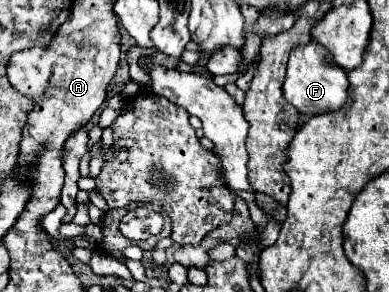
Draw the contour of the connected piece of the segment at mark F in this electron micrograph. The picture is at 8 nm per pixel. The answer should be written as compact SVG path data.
M309 42L307 46L299 46L291 50L283 83L283 96L301 114L317 116L325 112L337 112L343 108L343 104L347 104L347 98L349 98L347 72L335 62L331 62L327 56L329 52L315 42Z

